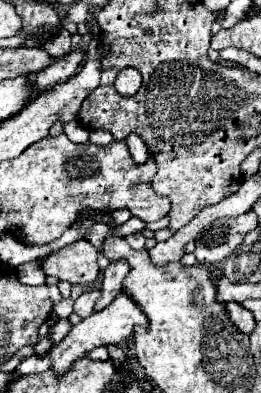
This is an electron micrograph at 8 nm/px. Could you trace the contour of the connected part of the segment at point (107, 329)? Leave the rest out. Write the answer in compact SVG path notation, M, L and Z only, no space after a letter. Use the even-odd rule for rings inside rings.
M120 294L102 312L94 312L92 316L84 318L80 324L72 326L72 330L68 332L68 336L60 344L52 346L52 350L50 350L50 364L52 364L54 374L56 376L64 376L72 368L72 364L76 360L84 358L88 352L92 352L98 346L124 342L132 334L134 326L148 326L148 318L144 316L144 312L140 312L140 308L136 308L136 304L132 304L132 300L126 294Z

